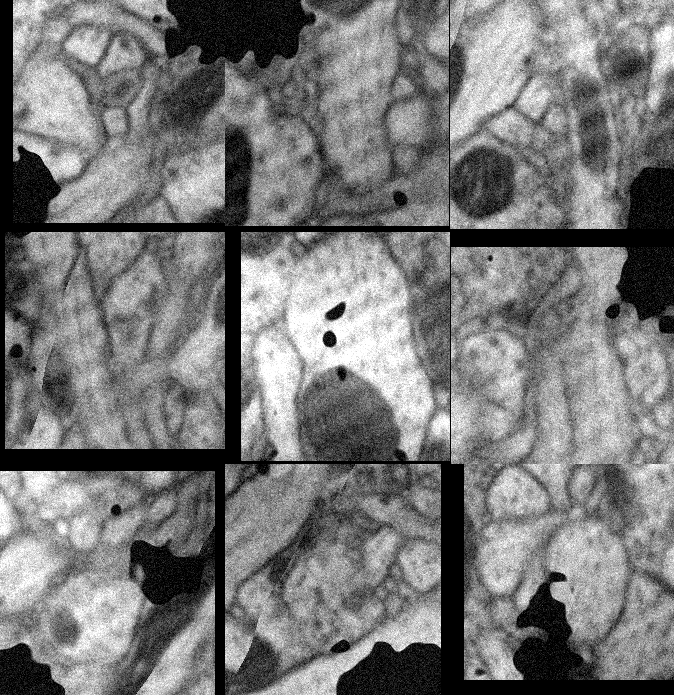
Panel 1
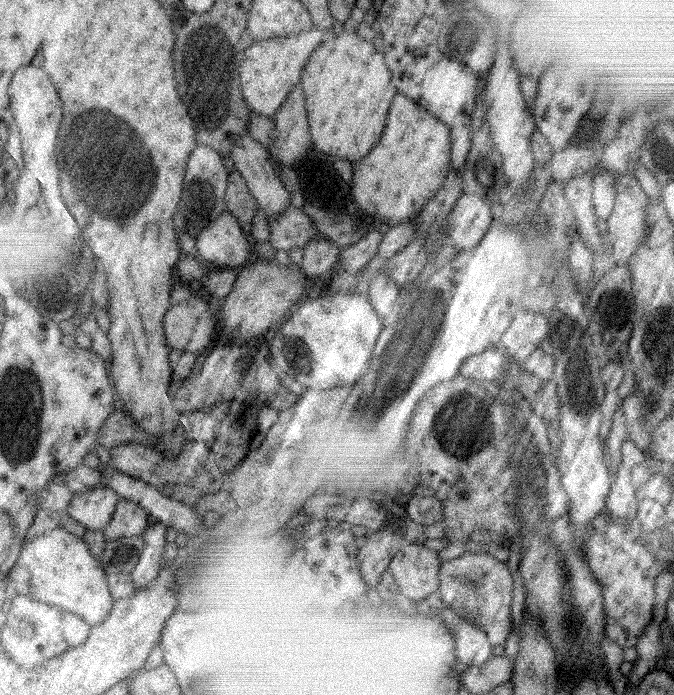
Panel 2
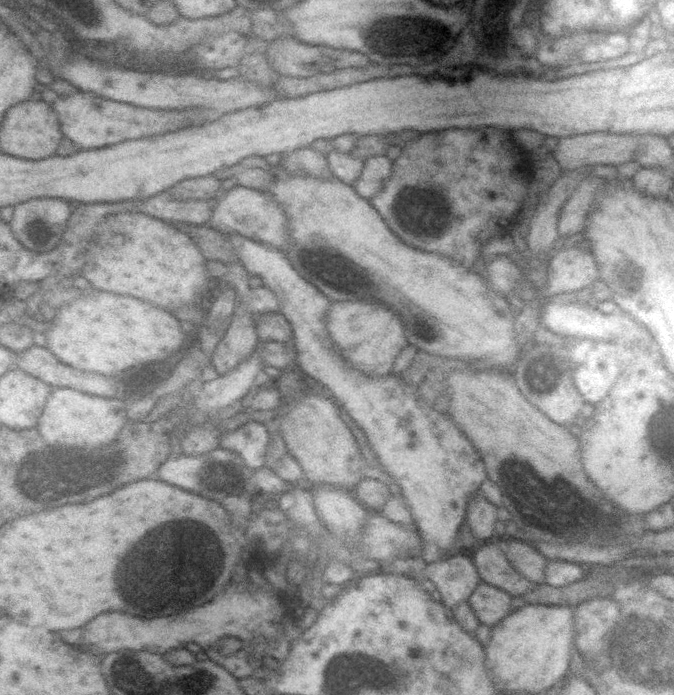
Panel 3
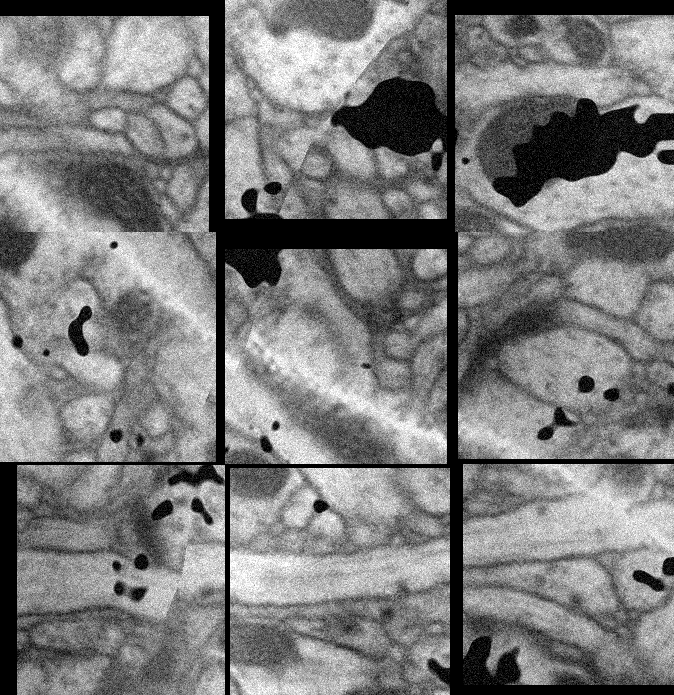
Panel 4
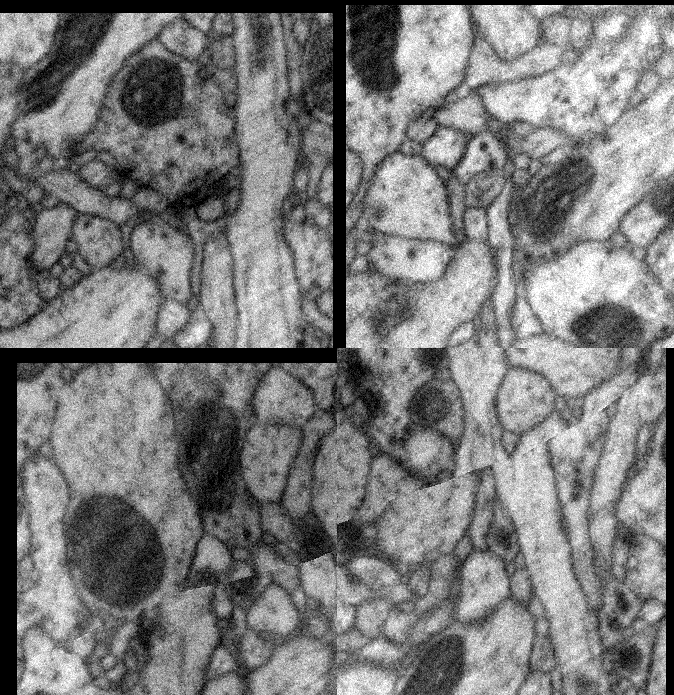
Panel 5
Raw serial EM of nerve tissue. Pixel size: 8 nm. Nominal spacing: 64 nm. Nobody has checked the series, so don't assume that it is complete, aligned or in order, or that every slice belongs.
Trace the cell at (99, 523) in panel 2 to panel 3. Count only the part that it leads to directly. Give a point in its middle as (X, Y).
(491, 605)

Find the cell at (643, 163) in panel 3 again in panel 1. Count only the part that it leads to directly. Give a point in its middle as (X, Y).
(511, 451)

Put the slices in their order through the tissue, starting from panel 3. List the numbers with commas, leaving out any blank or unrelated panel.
3, 4, 5, 1, 2

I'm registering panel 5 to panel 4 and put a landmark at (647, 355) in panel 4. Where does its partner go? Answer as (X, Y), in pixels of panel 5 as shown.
(328, 413)

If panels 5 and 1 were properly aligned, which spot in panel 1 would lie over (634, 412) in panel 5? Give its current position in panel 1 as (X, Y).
(188, 269)

